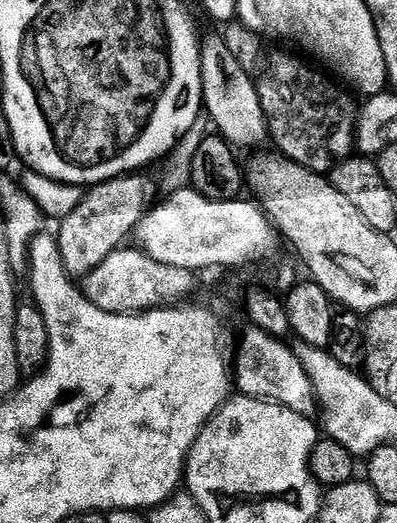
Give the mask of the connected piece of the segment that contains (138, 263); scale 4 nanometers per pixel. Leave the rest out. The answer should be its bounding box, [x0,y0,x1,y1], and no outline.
[100,248,188,314]

